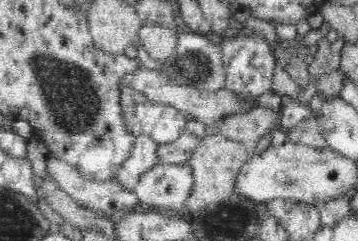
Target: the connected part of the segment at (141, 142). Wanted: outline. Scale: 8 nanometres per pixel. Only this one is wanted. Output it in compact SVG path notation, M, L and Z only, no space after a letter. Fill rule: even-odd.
M141 134L136 137L130 157L122 164L117 180L123 183L126 188L133 189L139 178L150 168L153 168L154 164L161 161L161 145L162 143L157 142L149 135Z

